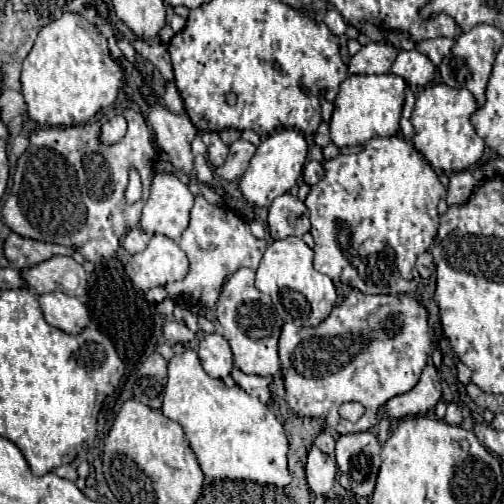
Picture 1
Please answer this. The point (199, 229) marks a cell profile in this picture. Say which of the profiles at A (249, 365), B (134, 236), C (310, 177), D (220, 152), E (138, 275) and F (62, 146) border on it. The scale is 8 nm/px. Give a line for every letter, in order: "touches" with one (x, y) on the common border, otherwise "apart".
A: touches (229, 276)
B: apart
C: apart
D: apart
E: touches (187, 261)
F: apart

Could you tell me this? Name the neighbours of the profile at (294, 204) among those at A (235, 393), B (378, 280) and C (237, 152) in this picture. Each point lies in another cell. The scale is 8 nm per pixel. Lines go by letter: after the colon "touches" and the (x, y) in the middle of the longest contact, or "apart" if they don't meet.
A: apart
B: touches (308, 214)
C: apart

